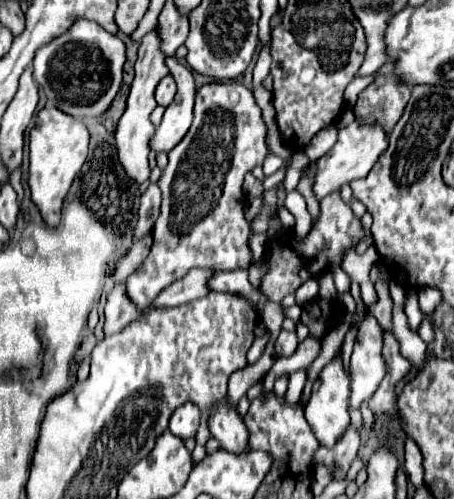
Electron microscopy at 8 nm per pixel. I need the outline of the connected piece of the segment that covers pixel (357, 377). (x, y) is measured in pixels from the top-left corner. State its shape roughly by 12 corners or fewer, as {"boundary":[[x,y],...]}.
{"boundary":[[366,316],[350,370],[350,406],[360,408],[384,378],[382,328]]}

